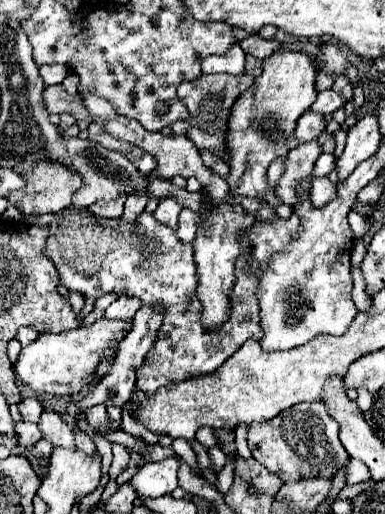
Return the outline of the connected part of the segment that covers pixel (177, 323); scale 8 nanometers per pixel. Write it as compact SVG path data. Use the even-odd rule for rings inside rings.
M310 181L297 186L299 202L288 220L274 218L274 222L254 222L248 232L240 236L246 244L248 256L236 260L236 282L230 292L230 320L226 320L218 330L204 328L200 324L202 304L198 300L198 270L194 264L192 244L182 242L174 228L166 228L152 214L142 212L136 222L126 222L120 218L98 218L86 208L68 206L54 214L48 226L50 236L44 244L44 254L54 262L60 284L70 292L78 292L84 298L98 300L106 294L116 296L136 296L142 306L158 306L162 312L162 328L158 338L144 358L144 364L136 368L136 388L146 394L154 394L162 386L172 386L182 380L212 374L224 364L230 354L234 354L246 340L260 340L260 304L256 290L260 278L266 270L268 260L282 252L298 234L298 214L296 210L309 198ZM258 262L258 272L246 272L246 264Z

